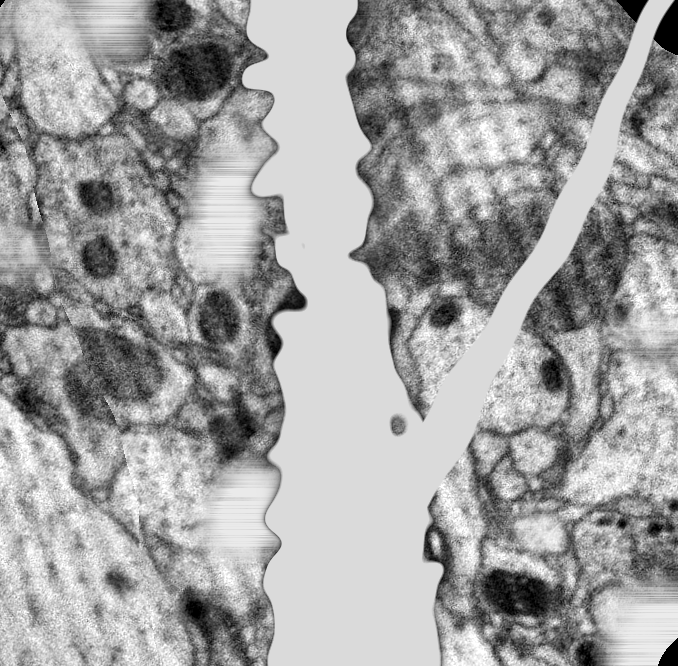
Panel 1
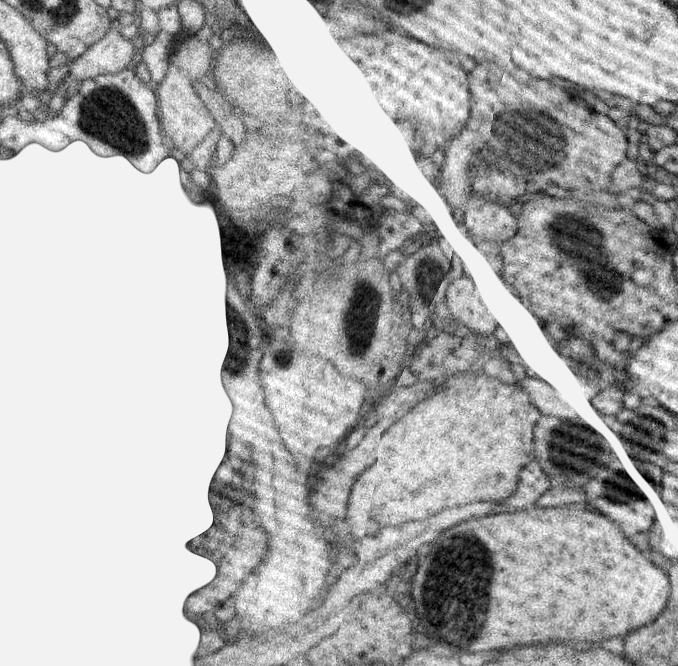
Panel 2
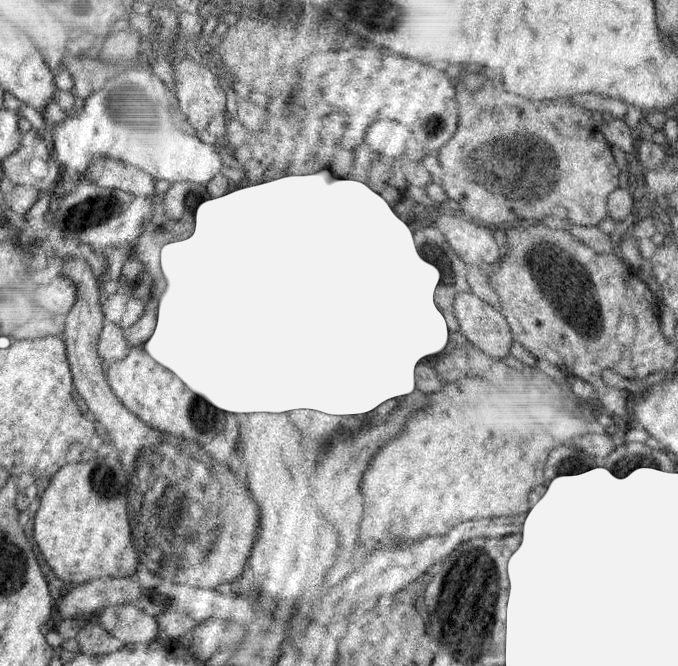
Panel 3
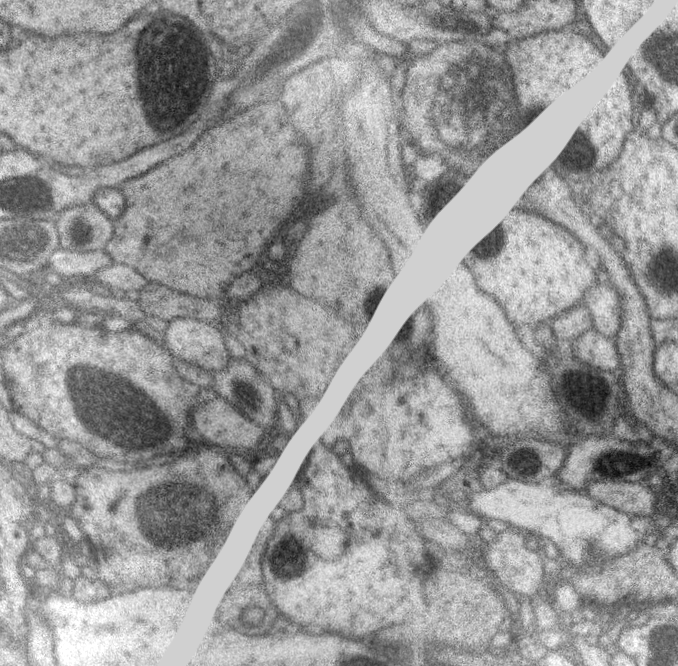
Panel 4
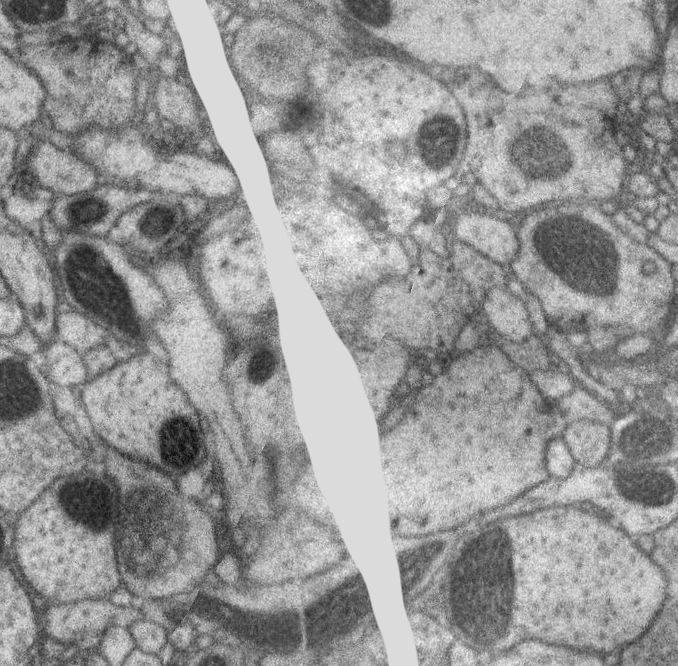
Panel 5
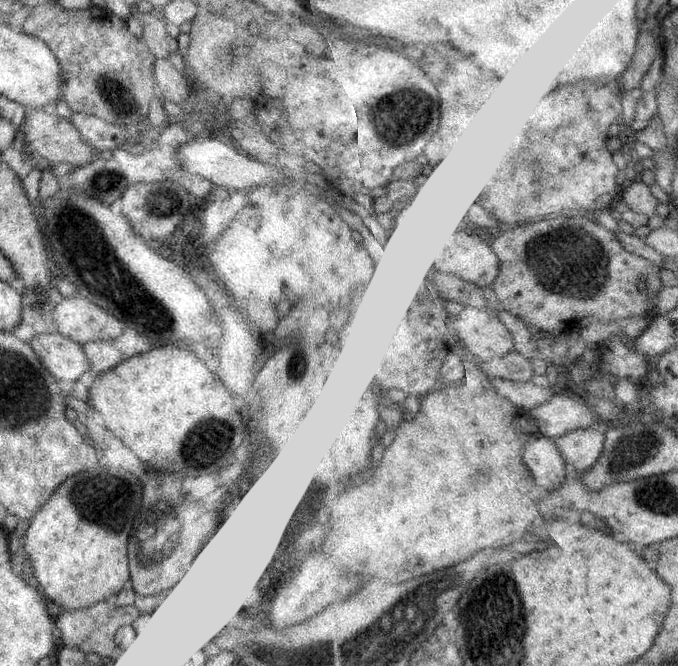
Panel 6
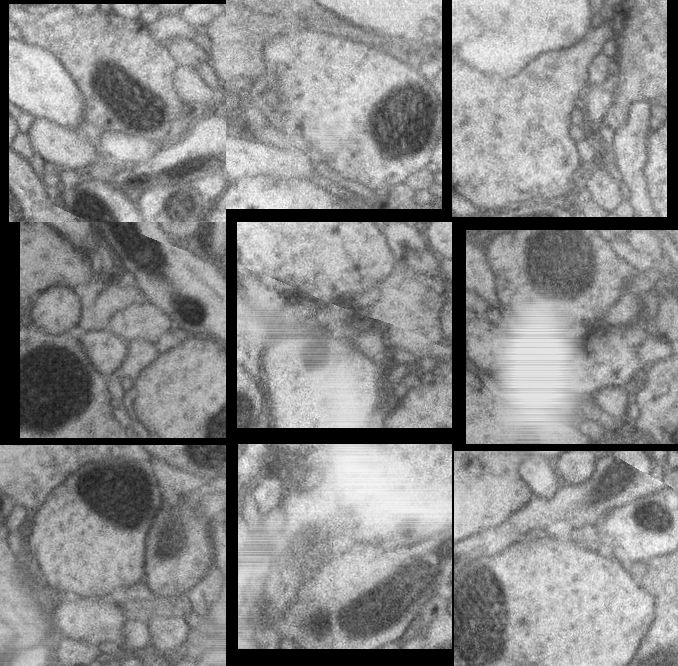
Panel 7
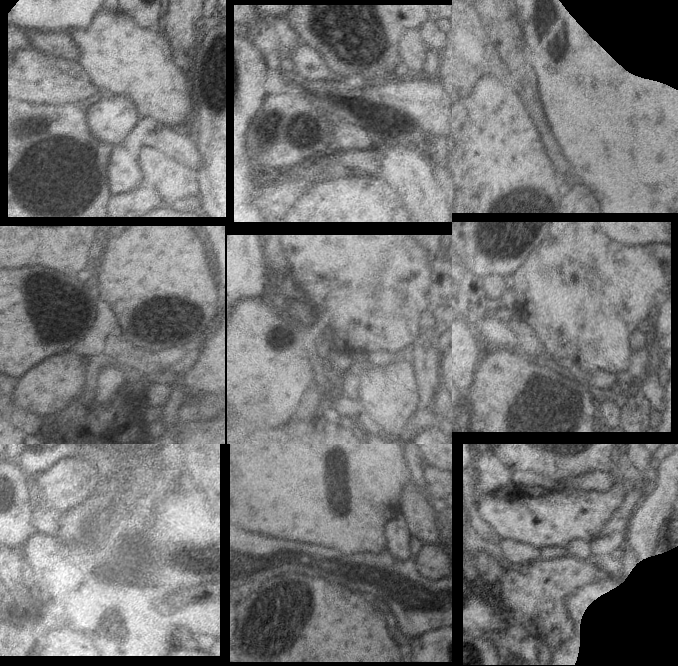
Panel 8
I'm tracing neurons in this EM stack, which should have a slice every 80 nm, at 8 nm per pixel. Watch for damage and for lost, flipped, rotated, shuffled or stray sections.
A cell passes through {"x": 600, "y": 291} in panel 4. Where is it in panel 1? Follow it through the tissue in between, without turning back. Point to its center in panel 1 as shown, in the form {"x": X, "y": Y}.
{"x": 533, "y": 451}

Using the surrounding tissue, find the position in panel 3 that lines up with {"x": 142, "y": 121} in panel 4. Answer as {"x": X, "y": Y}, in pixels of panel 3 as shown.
{"x": 498, "y": 565}

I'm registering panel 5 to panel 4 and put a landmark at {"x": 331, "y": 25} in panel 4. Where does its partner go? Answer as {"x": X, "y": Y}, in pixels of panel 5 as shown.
{"x": 298, "y": 614}

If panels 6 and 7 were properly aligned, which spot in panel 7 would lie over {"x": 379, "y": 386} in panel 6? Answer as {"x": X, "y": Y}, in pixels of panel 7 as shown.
{"x": 389, "y": 350}

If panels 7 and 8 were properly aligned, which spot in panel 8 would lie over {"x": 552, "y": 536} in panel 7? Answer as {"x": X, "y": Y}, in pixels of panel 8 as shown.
{"x": 376, "y": 603}

